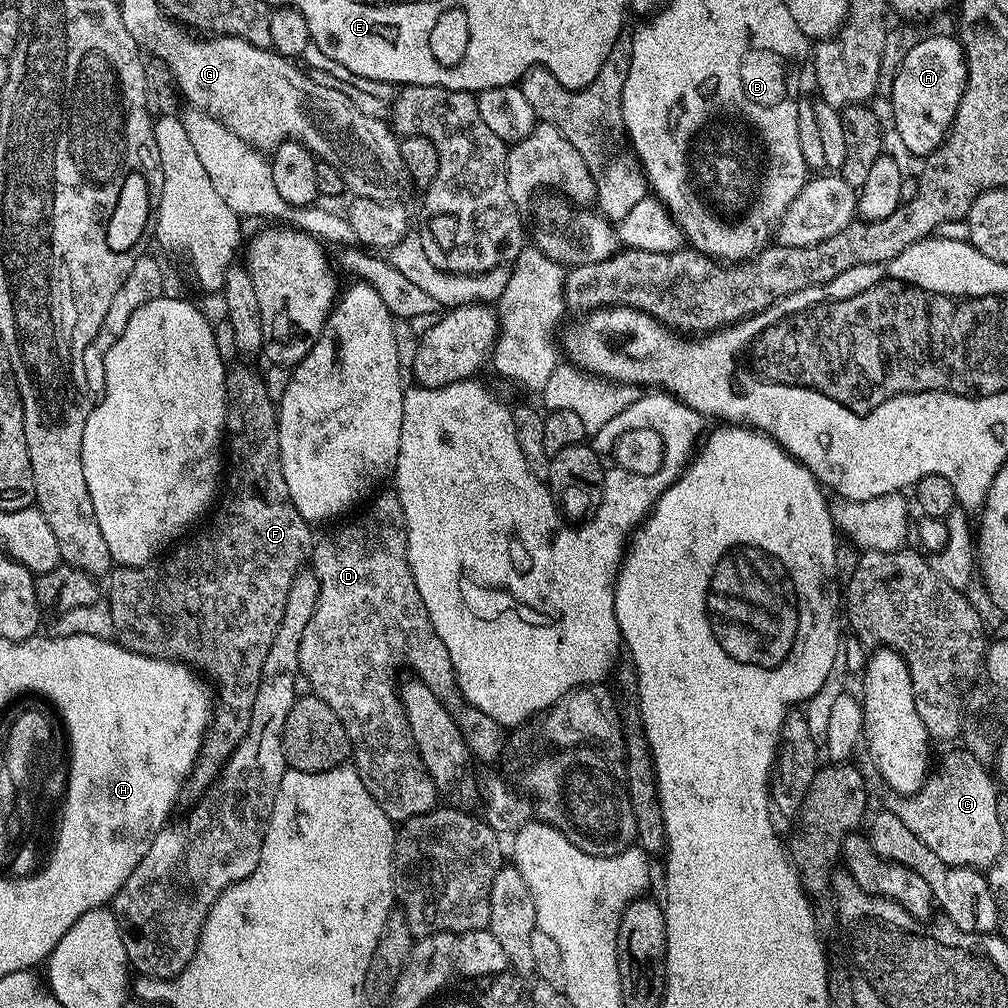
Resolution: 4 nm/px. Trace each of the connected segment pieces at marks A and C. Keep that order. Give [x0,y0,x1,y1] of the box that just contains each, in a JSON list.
[[892,35,968,158],[887,751,1006,870]]

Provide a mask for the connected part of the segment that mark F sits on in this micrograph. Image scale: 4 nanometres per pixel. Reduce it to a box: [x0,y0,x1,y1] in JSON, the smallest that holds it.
[106,363,314,798]

